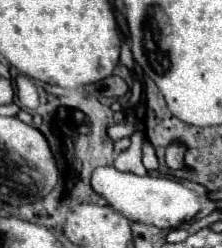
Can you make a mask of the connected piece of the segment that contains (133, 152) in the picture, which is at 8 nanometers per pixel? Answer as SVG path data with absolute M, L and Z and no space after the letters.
M135 131L131 135L131 147L115 157L113 167L119 169L119 171L135 173L135 175L147 175L147 169L141 163L141 145L143 145L143 141L145 141L145 135L141 131Z

